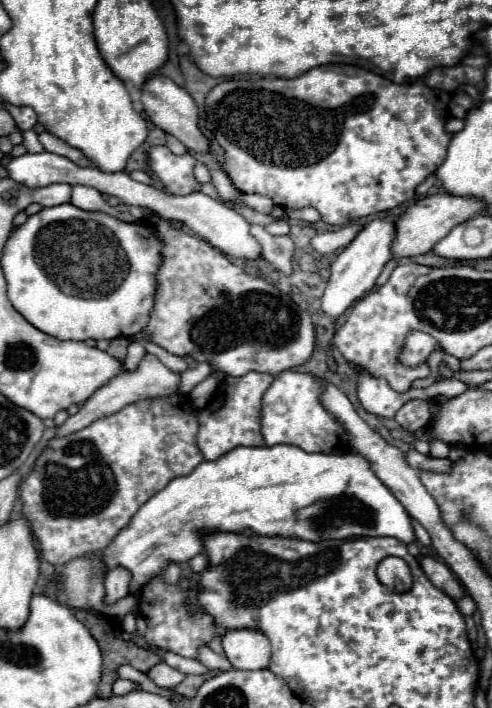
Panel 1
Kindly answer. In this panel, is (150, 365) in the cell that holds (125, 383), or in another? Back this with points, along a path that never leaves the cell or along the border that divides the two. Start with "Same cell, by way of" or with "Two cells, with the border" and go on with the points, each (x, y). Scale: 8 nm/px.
Same cell, by way of (141, 381)

